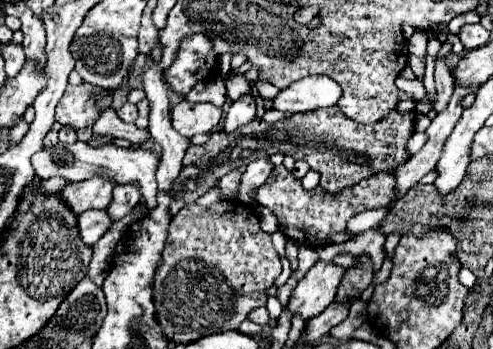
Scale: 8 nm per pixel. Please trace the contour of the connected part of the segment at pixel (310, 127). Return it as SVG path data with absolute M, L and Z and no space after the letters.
M333 105L327 109L291 115L277 123L255 119L243 129L231 133L231 137L227 137L223 131L217 131L207 143L191 145L183 157L183 165L197 165L197 169L205 169L205 165L209 165L209 169L213 169L213 173L221 179L229 171L249 165L255 159L283 153L291 155L293 159L307 161L309 167L321 175L321 187L325 187L329 193L337 193L347 185L359 183L371 173L393 171L399 163L405 163L409 159L405 143L413 131L415 123L411 113L399 115L393 111L389 117L381 119L375 125L363 125L345 117L341 109Z

